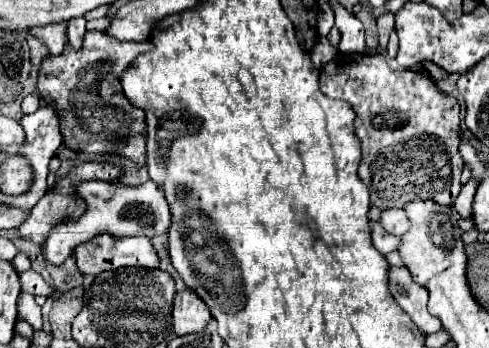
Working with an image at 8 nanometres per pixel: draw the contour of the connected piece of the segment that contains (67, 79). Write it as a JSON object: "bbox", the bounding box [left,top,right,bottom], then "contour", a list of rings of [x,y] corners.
{"bbox":[37,32,152,170],"contour":[[[86,32],[84,34],[84,48],[74,50],[70,44],[64,48],[60,56],[48,56],[44,59],[37,79],[37,90],[44,102],[52,106],[60,118],[60,132],[64,138],[64,146],[74,152],[84,154],[118,154],[128,158],[136,170],[146,164],[146,120],[144,110],[136,108],[120,88],[120,76],[126,68],[136,60],[136,56],[150,52],[152,42],[150,38],[144,42],[120,42],[106,32]]]}

